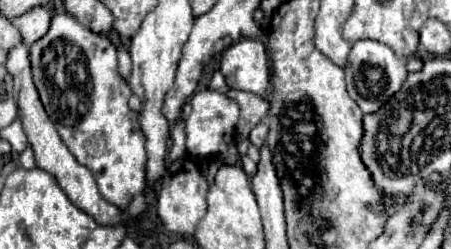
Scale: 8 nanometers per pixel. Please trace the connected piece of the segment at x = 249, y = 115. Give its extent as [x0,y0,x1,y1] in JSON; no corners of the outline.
[227,89,269,141]

